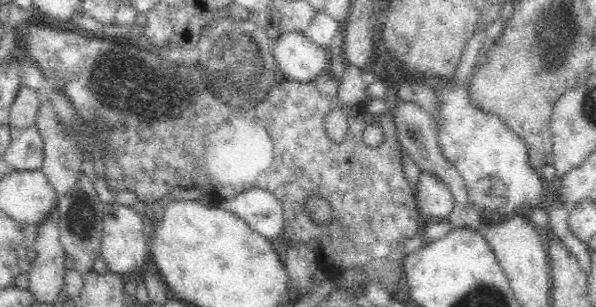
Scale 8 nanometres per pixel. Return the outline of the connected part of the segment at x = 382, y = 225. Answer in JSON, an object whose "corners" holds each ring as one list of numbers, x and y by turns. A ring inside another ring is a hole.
{"corners":[[22,23,19,25,19,28,16,28,16,32,18,34,18,47,19,51,21,51,22,55,25,56,28,59,32,59,38,63,38,65,41,67,41,71,44,73,44,76,47,78,48,81,51,80,57,88,60,88,60,86,63,86,63,90,65,90,65,94,69,96,69,100,71,100,71,104,74,106,75,111,79,116,81,116,85,120,90,120,90,118,93,118,93,120,96,120,96,118,101,118,101,120,106,120,107,124,109,126,113,126,114,134,112,134,112,138,107,138,107,142,109,142,109,150,114,153,114,156,112,157,106,157,105,162,105,171,106,171,106,178,105,180,107,181,107,186,108,188,111,188,113,191,124,191,124,190,129,190,129,191,134,191,136,193,136,196,138,196,138,201,139,202,144,202,149,205,157,206,158,202,160,202,161,198,164,197,165,195,168,194,169,191,172,191,174,187,179,186,185,189,203,189,206,193,209,193,210,191,213,191,214,193,218,193,222,199,232,199,235,198,236,195,241,194,242,192,245,192,246,190,252,189,252,188,258,188,258,189,263,189,266,190,267,192,270,192,277,200,278,203,280,203,282,211,283,211,283,233,282,233,282,239,286,241,287,243,304,243,306,246,310,247,314,252,316,256,323,256,321,260,321,268,322,272,326,272,331,279,333,279,335,276,337,276,340,272,344,270,350,270,350,268,362,268,364,272,367,274,367,280,368,282,379,282,385,290,392,290,392,288,401,288,403,284,403,279,404,276,402,274,402,258,405,258,404,255,402,255,402,250,401,250,401,243,405,241,408,238,413,238,416,234,418,234,418,220,419,220,419,214,417,212,417,204,415,200,412,199,411,196,411,191,409,190,409,184,408,180,406,179,406,176,404,175,404,169,403,169,403,148,400,145,400,142,398,140,398,137,396,136,396,129,394,129,394,121,392,121,392,115,390,112,386,112,379,117,375,117,374,115,370,114,367,109,366,109,366,103,358,103,357,105,351,106,351,107,343,107,343,109,347,112,347,116,349,116,348,119,348,130,345,134,345,137,340,141,336,142,330,139,328,137,328,133,326,132,325,129,325,118,328,112,332,110,332,108,336,108,336,106,341,106,340,104,340,99,338,99,338,93,337,90,339,88,339,81,336,80,336,78,330,74,330,72,324,72,320,74,320,76,317,76,314,78,314,80,308,82,308,83,300,83,300,82,295,82,295,81,282,81,281,83,275,84,269,91,268,94,264,97,264,100,261,103,258,103,253,107,253,109,250,109,249,111,240,111,240,114,236,112,236,110,233,110,231,106,226,106,226,103,222,102,221,98,216,97,216,94,212,92,211,86,208,86,208,81,206,81,206,74,202,72,202,68,196,68,196,64,194,66,172,66,170,62,164,62,164,60,160,60,158,58,158,55,156,53,150,51,147,47,145,47,139,40,138,41,114,41,114,40,108,40,108,39,102,39,102,38,89,38,85,37,84,35,78,35,75,32,72,31,61,31,59,30,55,25,45,25,42,24,41,26,33,26,32,24,25,24],[374,122,378,122,378,124,382,125,383,131,385,132,385,137,383,138,382,143,378,147,370,147,364,143,364,138,361,136,361,131,363,130,364,126,370,126,370,124,374,124],[141,124,146,124,148,125,153,132,153,137,149,141,142,141,141,139,138,138,138,134,136,133,136,127,140,126],[312,197,318,197,322,198,327,204,329,204,330,208,330,217,331,220,328,223,318,223,318,221,314,221,312,217,310,217,310,213,306,211,306,204,308,204,308,200]]}

